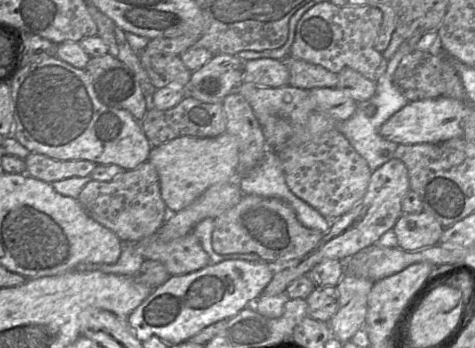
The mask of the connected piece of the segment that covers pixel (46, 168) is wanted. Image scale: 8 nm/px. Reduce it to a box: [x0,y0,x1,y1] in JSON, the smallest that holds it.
[25,153,98,183]

